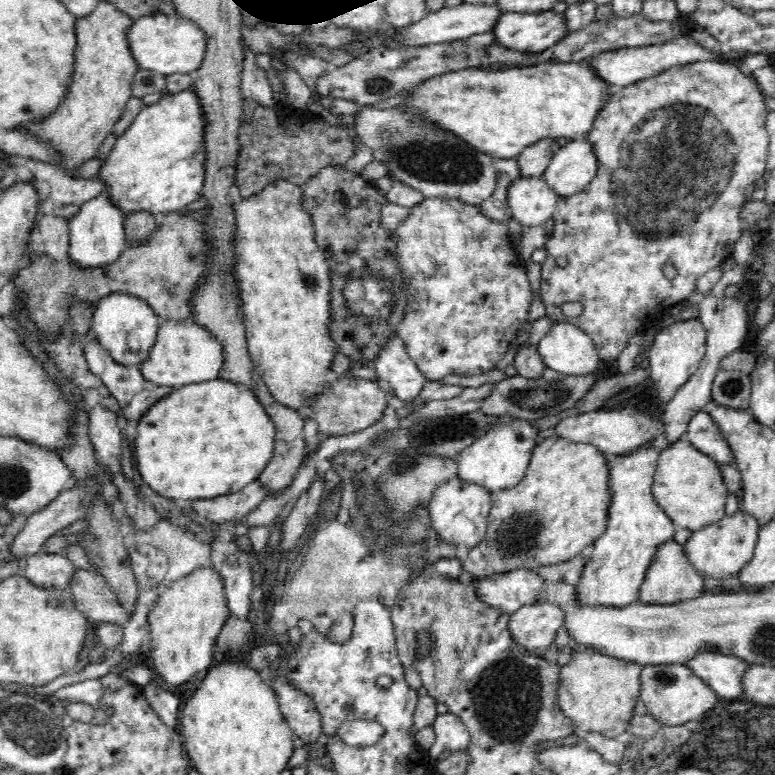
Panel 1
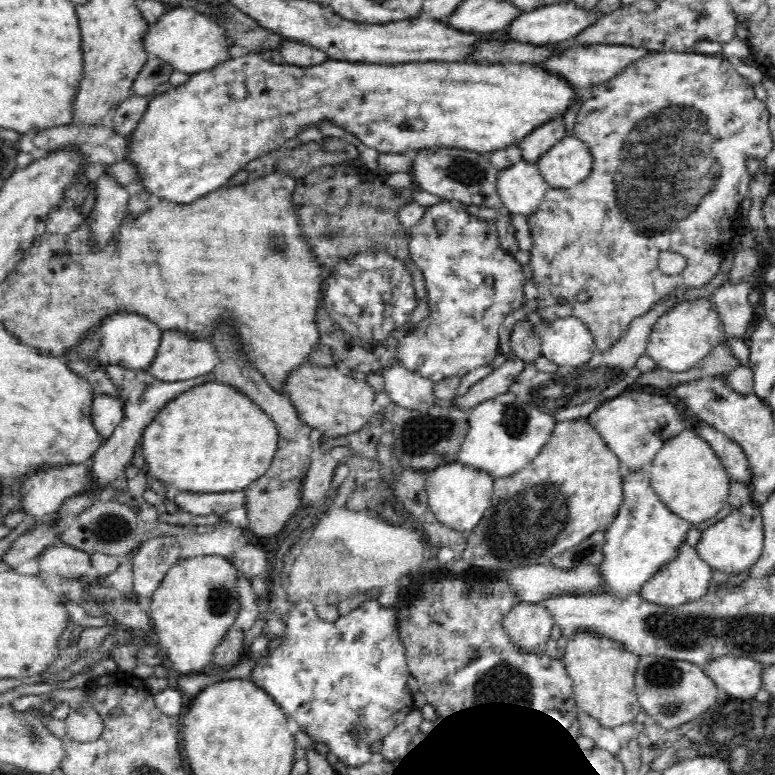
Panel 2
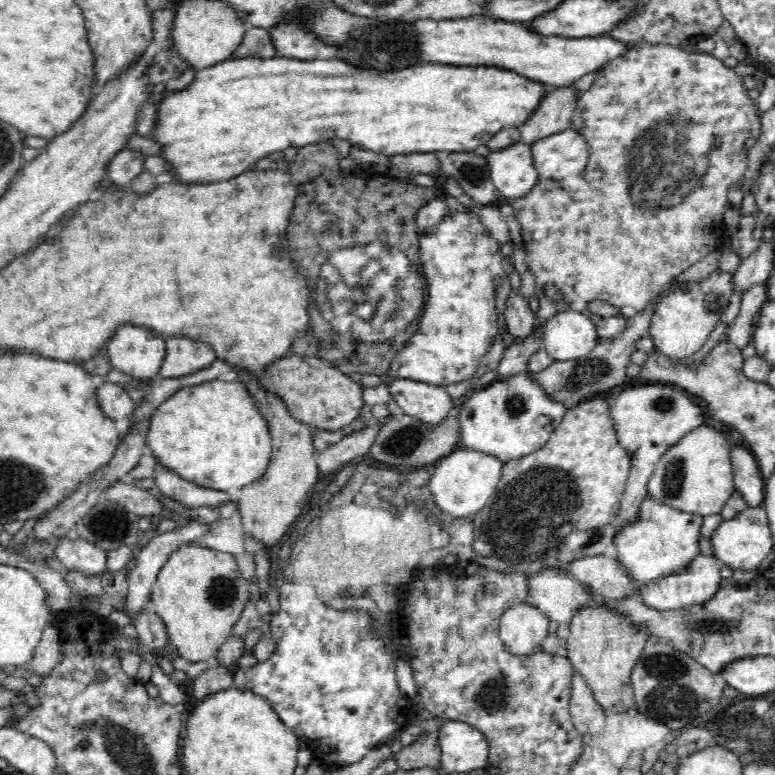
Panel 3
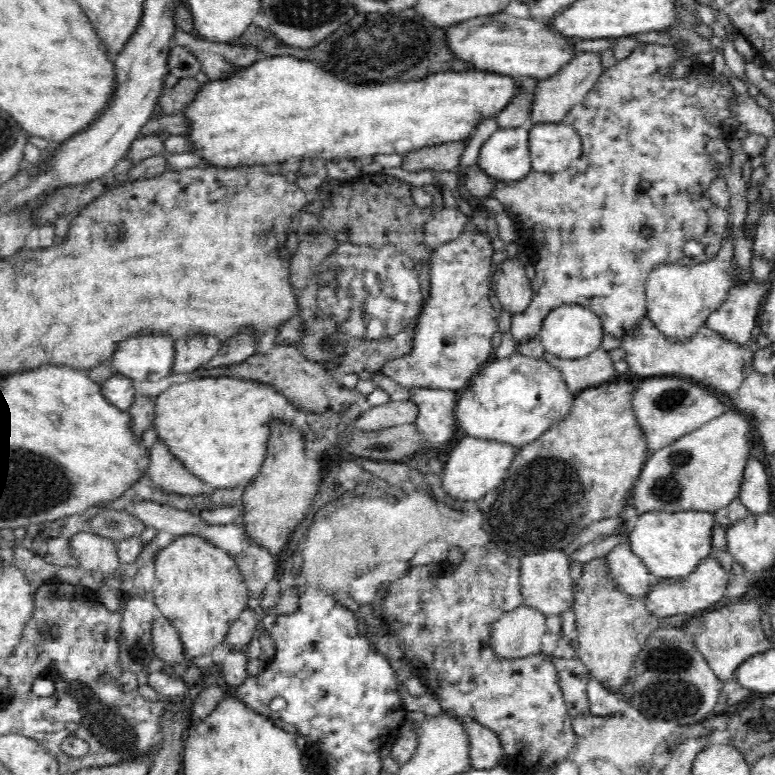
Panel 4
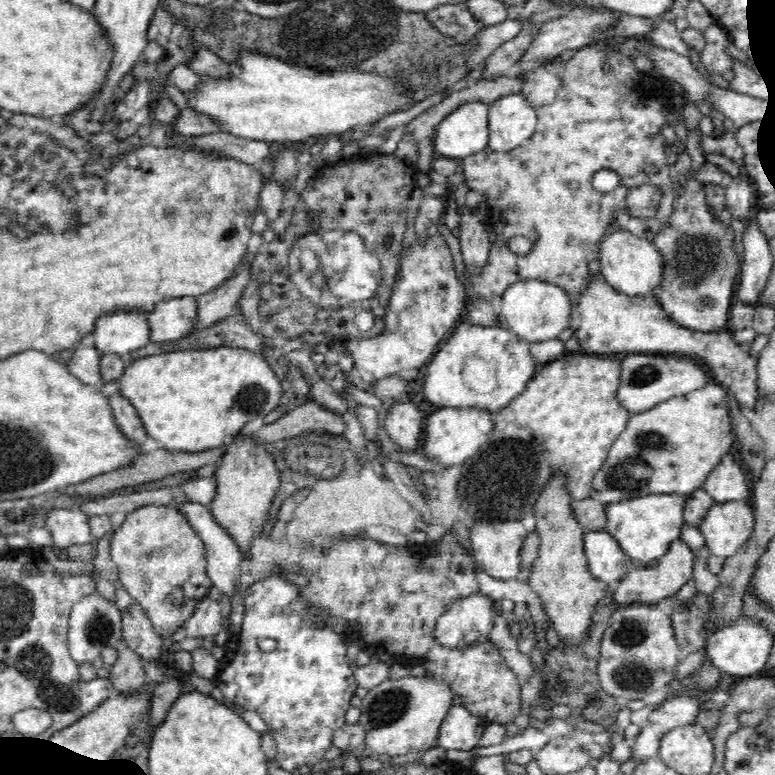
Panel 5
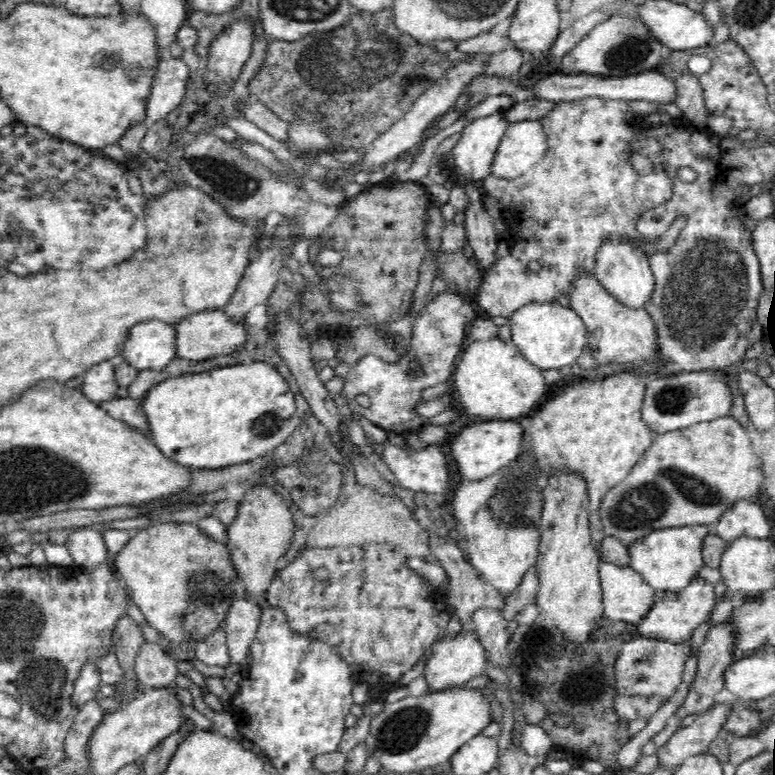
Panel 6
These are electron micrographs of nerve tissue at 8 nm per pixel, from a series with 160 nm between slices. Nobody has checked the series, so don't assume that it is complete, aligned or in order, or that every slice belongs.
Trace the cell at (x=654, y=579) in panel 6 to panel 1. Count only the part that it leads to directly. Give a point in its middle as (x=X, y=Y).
(x=638, y=526)

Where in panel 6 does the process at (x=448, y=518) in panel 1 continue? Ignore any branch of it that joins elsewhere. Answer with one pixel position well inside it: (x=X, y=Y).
(x=488, y=445)

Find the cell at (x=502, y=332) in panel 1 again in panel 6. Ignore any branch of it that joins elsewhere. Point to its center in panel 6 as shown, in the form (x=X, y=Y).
(x=395, y=390)

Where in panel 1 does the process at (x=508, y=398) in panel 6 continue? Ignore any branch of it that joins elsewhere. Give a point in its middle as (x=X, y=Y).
(x=498, y=460)

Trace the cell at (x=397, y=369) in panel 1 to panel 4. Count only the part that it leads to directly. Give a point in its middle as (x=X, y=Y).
(x=437, y=408)

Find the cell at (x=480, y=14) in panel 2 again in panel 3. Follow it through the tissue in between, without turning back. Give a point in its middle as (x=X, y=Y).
(x=510, y=9)

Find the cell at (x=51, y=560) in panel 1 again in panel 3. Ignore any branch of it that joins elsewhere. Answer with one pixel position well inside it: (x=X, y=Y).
(x=82, y=558)

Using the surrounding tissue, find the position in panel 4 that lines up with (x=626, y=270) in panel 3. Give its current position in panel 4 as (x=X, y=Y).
(x=626, y=270)

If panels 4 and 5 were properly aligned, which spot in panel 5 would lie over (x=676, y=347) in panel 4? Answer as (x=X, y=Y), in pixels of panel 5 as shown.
(x=639, y=330)

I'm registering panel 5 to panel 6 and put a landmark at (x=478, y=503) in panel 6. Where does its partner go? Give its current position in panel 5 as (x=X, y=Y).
(x=468, y=472)

